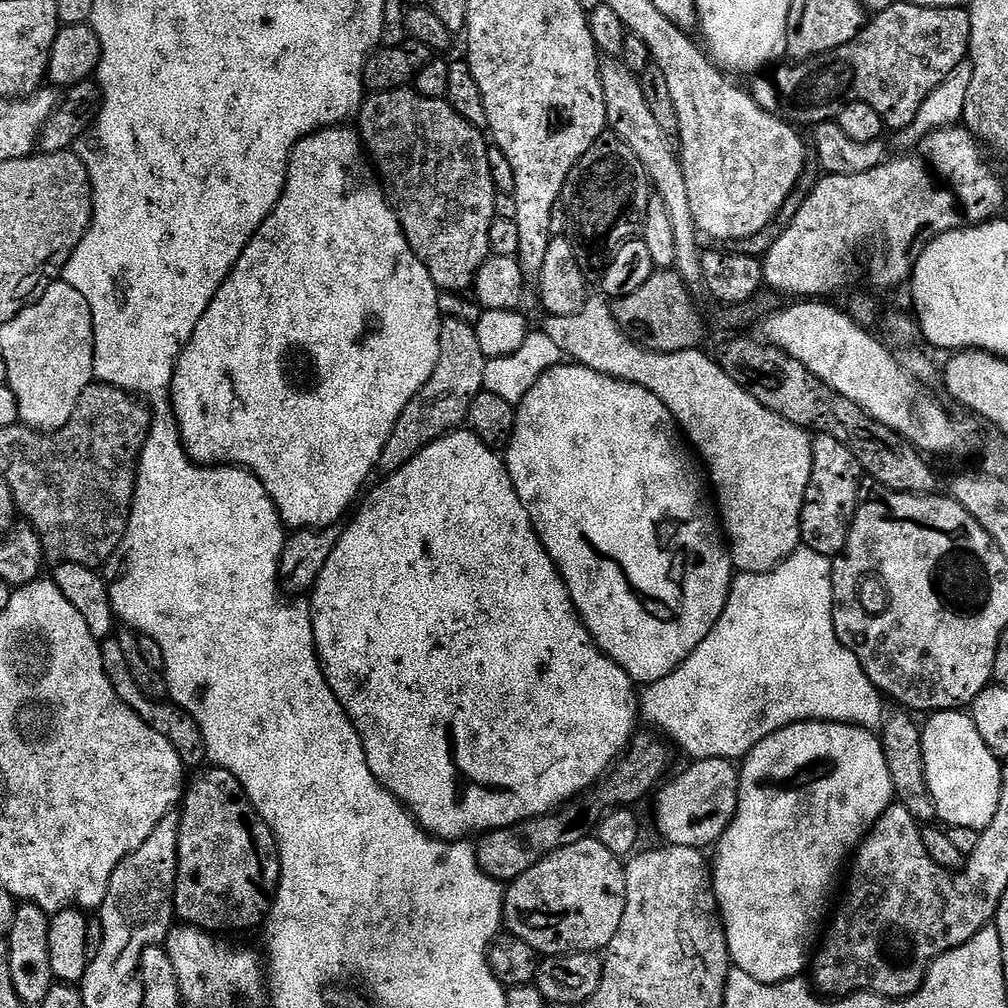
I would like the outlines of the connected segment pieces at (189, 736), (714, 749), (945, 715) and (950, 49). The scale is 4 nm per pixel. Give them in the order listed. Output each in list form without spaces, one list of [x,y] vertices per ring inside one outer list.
[[[109,638],[103,641],[100,645],[100,653],[102,654],[104,669],[110,678],[110,682],[116,687],[118,698],[122,698],[122,702],[126,702],[126,706],[130,706],[130,710],[134,710],[151,728],[158,730],[158,734],[162,734],[176,747],[178,750],[178,758],[183,762],[185,769],[192,770],[192,768],[196,767],[196,769],[199,769],[201,765],[208,760],[208,755],[206,754],[206,742],[202,738],[202,730],[198,726],[198,722],[194,722],[194,718],[190,713],[184,708],[179,708],[177,704],[151,700],[151,698],[136,685],[134,678],[130,674],[128,652],[126,648],[123,648],[123,646],[116,641],[116,638]]]
[[[799,547],[769,572],[737,575],[728,601],[714,630],[666,678],[647,685],[638,708],[652,724],[676,728],[676,740],[696,760],[740,762],[758,742],[788,724],[827,720],[876,730],[881,727],[882,693],[872,685],[866,670],[838,638],[832,613],[832,560],[806,547]]]
[[[960,710],[938,712],[927,720],[928,725],[925,723],[922,728],[924,773],[936,807],[936,820],[953,828],[987,828],[1000,805],[1001,761],[982,742],[982,734],[978,734],[971,715]]]
[[[897,2],[873,20],[876,21],[873,24],[871,21],[850,41],[848,47],[843,49],[845,61],[860,75],[856,80],[855,95],[874,106],[874,110],[878,110],[889,129],[911,129],[916,123],[916,115],[922,102],[926,102],[926,98],[930,98],[930,94],[938,90],[942,82],[946,82],[958,62],[969,59],[968,43],[972,37],[970,18],[963,8],[923,8],[909,2]]]

